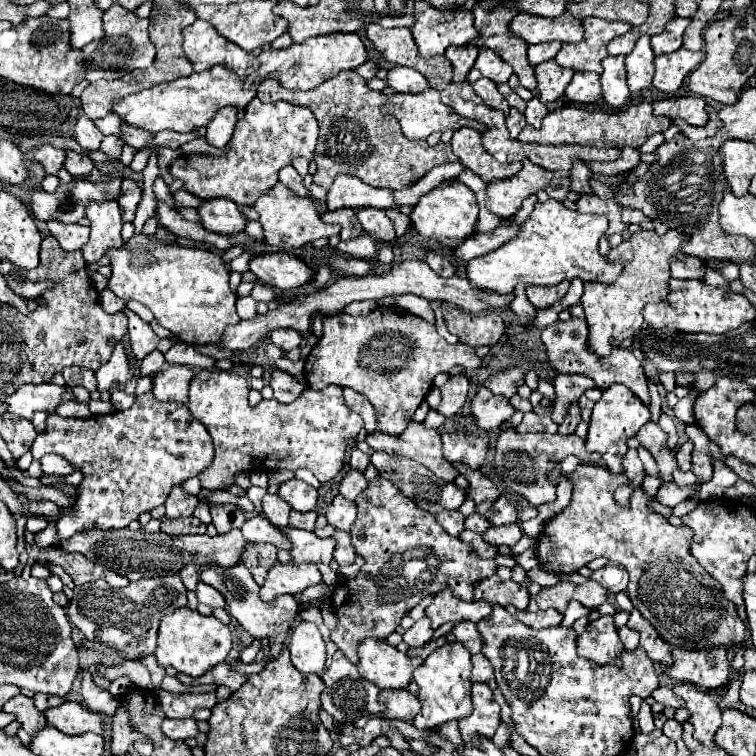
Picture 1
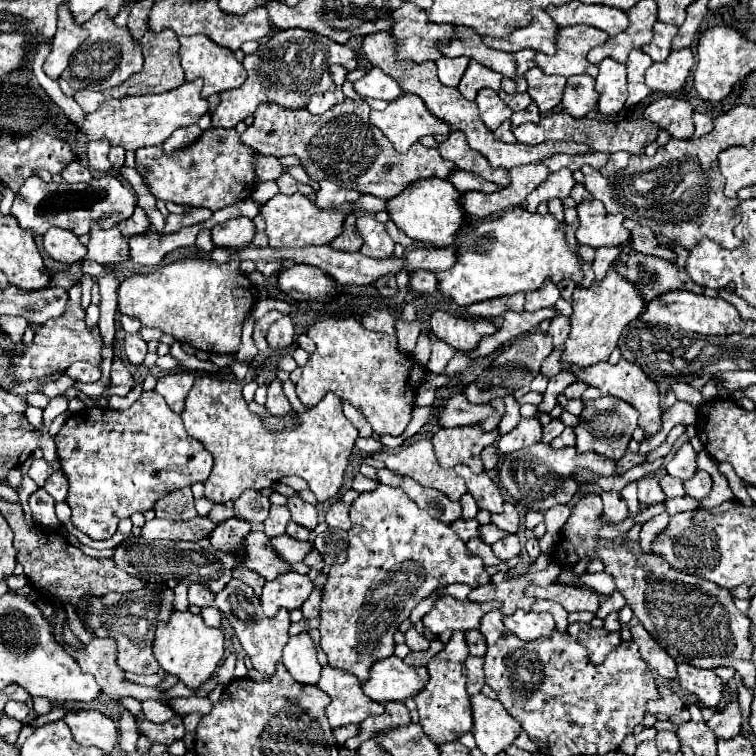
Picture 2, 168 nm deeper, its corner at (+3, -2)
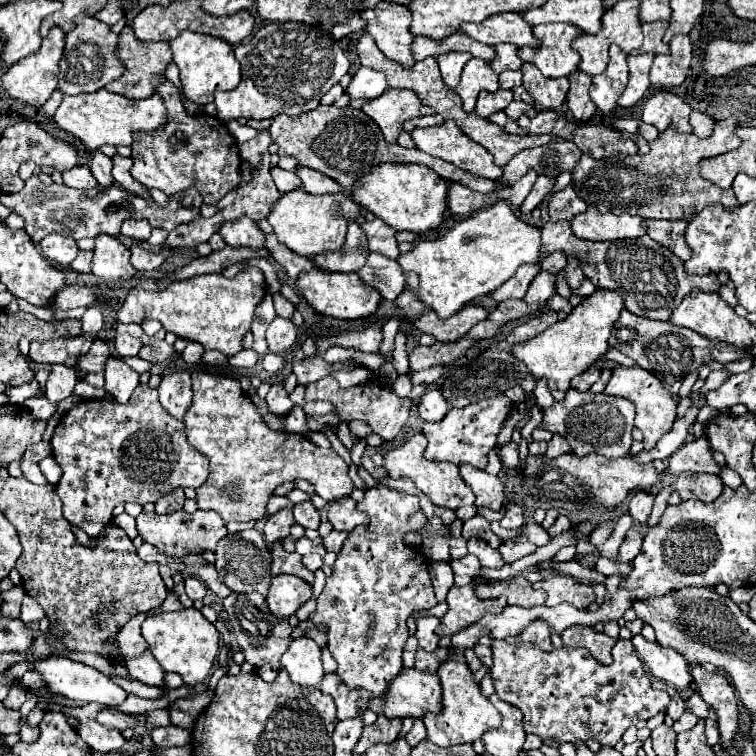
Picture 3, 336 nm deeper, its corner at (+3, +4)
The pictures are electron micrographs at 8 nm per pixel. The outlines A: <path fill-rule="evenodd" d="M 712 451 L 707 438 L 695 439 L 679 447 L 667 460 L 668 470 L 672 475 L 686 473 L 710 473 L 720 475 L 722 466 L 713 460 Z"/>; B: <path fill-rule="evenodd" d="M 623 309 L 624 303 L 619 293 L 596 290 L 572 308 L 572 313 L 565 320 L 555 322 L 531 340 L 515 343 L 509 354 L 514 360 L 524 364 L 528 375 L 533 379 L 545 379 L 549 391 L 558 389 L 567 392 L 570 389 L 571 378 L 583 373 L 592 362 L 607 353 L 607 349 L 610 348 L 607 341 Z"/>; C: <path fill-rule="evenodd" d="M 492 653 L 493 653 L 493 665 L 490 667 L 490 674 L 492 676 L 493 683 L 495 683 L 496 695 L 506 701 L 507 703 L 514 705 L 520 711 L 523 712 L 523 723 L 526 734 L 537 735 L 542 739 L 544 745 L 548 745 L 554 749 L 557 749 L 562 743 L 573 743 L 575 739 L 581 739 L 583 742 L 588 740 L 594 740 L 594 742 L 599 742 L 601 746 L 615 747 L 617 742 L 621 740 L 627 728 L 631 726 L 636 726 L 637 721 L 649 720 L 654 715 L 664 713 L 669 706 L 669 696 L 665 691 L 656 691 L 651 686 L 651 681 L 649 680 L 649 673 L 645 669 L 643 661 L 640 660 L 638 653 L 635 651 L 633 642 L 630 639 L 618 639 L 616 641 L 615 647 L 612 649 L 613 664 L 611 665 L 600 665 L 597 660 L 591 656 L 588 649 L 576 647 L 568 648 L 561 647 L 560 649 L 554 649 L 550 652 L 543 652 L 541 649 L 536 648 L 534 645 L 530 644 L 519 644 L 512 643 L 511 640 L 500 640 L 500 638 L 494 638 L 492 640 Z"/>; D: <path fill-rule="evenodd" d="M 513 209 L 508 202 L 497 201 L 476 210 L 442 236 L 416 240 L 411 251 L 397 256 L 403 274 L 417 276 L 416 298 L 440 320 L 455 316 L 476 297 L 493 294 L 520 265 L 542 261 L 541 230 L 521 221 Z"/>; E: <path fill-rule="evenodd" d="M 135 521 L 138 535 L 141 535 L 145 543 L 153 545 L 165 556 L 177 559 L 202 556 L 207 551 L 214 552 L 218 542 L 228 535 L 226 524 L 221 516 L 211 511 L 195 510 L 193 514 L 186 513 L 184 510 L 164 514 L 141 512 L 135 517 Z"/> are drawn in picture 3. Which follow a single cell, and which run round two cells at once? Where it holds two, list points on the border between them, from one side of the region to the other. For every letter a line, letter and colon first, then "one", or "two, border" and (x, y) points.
A: one
B: one
C: one
D: one
E: one

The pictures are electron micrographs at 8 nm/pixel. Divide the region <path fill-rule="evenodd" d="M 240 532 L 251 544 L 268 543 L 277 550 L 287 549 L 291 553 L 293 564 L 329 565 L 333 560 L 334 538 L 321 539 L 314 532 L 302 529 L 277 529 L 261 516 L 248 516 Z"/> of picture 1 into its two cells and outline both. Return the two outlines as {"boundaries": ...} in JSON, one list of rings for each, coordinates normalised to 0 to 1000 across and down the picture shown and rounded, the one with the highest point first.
{"boundaries":[[[[335,680],[328,683],[327,689],[317,698],[317,704],[327,716],[332,716],[332,720],[354,718],[362,721],[366,728],[380,726],[380,729],[385,729],[384,712],[358,694],[357,689],[349,684]]],[[[369,700],[384,712],[388,746],[419,746],[435,747],[440,741],[442,712],[423,712],[415,704],[399,700]]]]}

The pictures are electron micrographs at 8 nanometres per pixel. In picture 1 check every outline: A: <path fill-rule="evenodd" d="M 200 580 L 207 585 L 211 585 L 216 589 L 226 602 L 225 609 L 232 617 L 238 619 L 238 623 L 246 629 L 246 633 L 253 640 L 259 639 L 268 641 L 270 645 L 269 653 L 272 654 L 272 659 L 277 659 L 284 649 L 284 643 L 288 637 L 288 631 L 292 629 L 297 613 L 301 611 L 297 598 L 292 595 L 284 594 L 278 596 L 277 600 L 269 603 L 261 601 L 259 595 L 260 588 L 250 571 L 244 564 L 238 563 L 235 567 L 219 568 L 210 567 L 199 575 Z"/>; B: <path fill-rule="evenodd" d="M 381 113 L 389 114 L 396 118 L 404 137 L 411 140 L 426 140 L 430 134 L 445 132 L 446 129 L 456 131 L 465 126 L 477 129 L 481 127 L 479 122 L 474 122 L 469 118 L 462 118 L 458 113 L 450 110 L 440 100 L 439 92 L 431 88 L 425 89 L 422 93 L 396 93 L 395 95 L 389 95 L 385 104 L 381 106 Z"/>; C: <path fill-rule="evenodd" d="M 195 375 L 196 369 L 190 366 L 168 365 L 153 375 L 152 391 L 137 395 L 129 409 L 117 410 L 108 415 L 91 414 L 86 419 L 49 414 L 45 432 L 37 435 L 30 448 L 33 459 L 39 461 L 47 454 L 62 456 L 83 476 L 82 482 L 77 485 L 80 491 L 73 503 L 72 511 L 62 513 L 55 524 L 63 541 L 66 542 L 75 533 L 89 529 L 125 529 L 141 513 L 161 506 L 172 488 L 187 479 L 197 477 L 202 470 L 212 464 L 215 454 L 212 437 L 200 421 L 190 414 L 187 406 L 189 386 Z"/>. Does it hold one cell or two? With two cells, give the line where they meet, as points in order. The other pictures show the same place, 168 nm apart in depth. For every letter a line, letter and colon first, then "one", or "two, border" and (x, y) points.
A: one
B: one
C: two, border (152, 390), (159, 400), (186, 404)

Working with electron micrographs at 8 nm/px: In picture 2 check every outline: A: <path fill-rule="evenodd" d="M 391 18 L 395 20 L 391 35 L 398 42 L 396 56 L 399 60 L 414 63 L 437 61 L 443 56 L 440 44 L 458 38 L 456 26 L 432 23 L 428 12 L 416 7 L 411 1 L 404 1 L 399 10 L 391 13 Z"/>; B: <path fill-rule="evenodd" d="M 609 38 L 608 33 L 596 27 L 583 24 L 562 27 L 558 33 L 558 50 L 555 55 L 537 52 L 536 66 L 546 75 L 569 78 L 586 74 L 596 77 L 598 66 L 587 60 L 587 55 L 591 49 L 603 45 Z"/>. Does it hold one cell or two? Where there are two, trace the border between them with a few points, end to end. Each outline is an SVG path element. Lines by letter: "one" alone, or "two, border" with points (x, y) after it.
A: one
B: one

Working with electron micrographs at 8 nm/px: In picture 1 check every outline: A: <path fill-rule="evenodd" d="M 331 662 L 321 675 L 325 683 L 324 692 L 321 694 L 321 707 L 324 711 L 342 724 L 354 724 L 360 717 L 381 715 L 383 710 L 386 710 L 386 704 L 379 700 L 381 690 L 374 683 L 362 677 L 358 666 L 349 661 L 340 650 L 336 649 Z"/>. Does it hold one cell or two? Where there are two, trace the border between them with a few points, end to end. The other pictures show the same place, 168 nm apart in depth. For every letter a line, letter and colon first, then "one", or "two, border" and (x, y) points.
A: one

